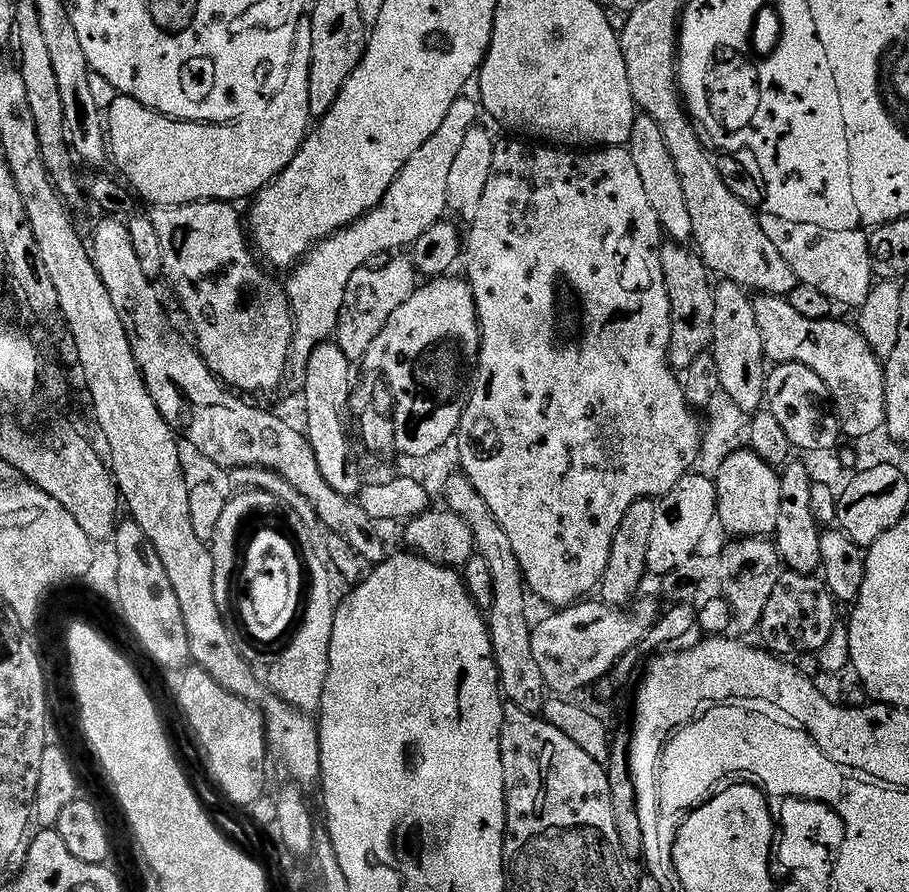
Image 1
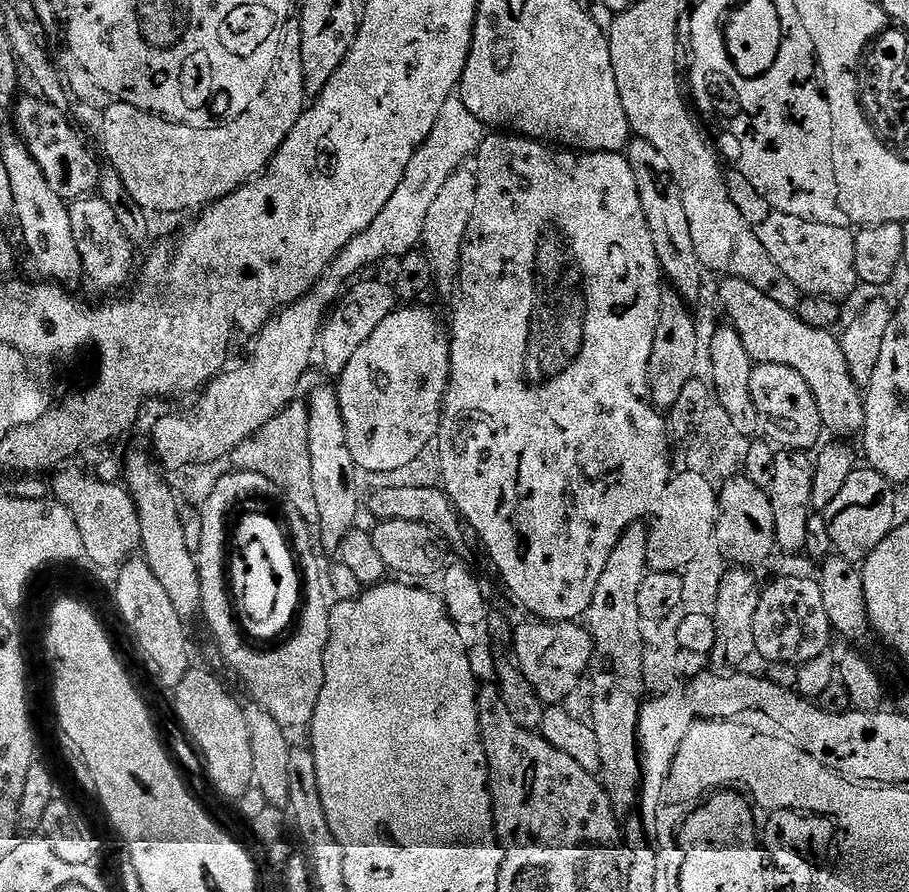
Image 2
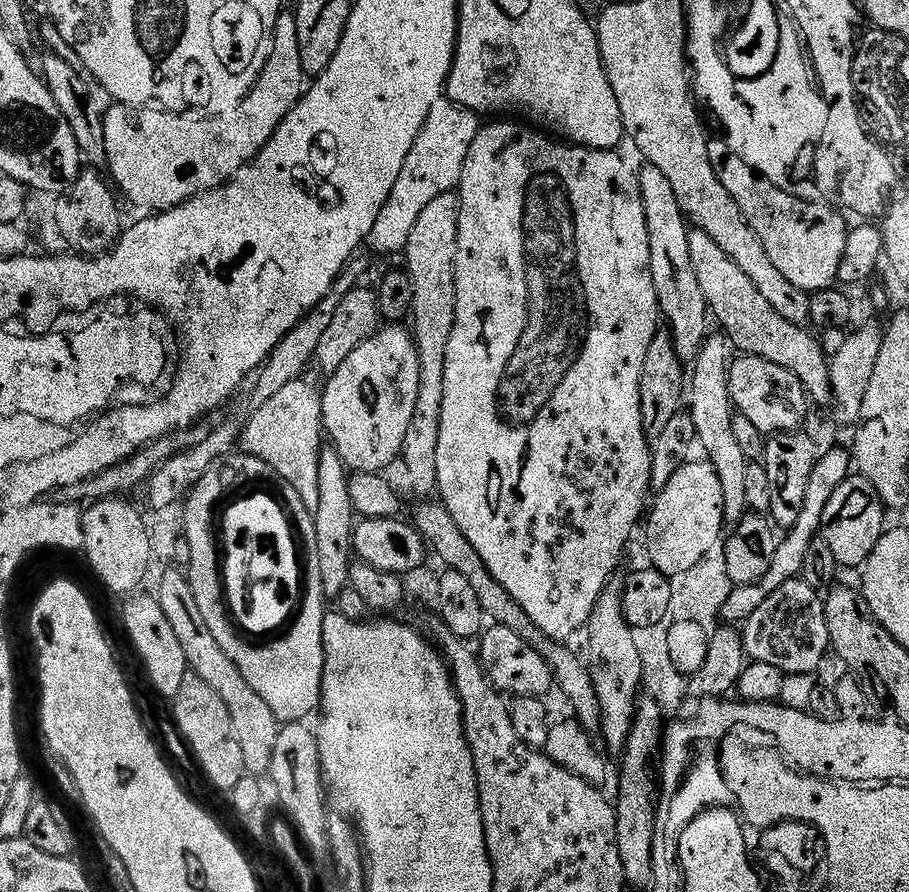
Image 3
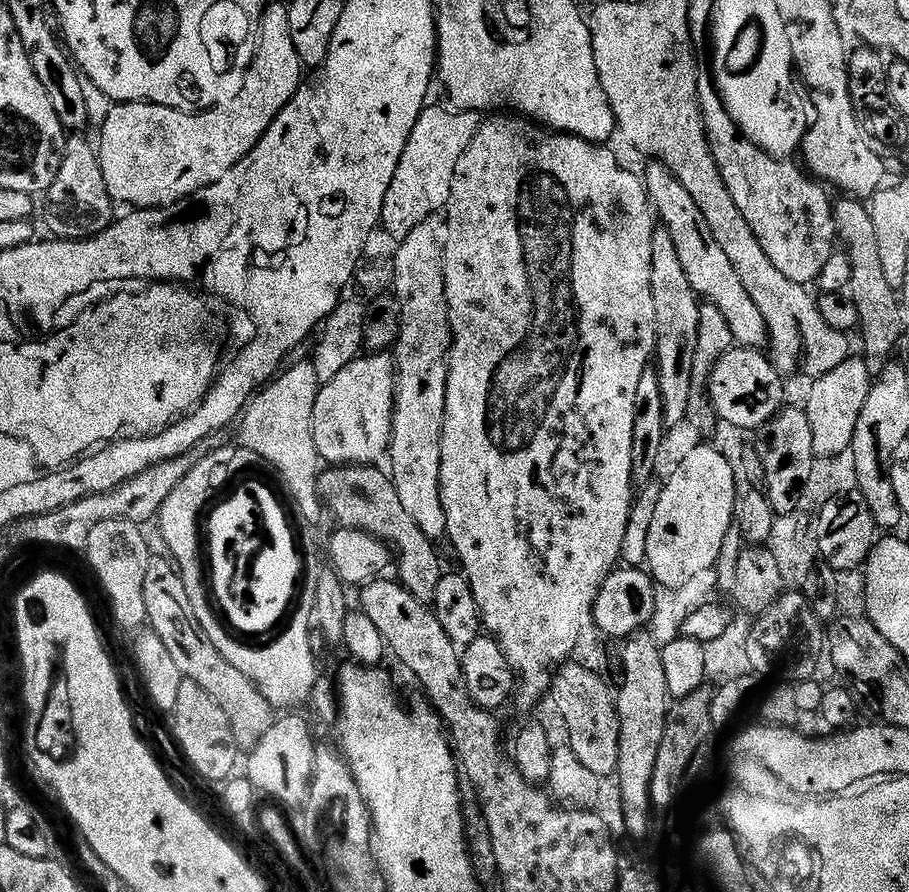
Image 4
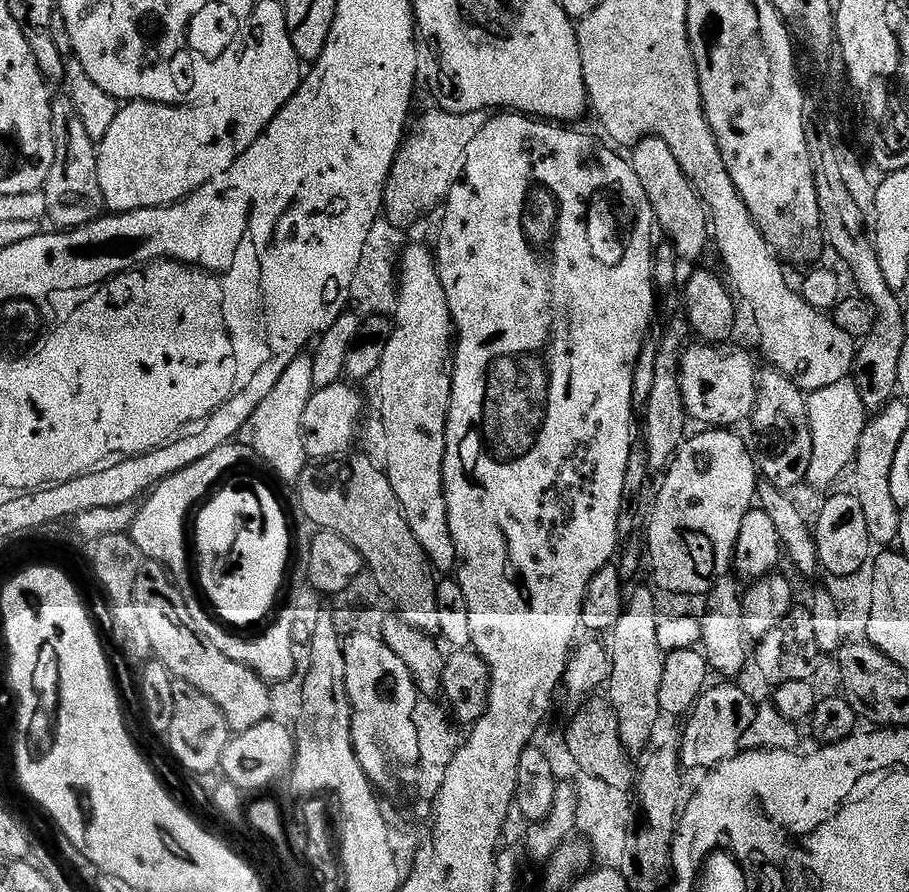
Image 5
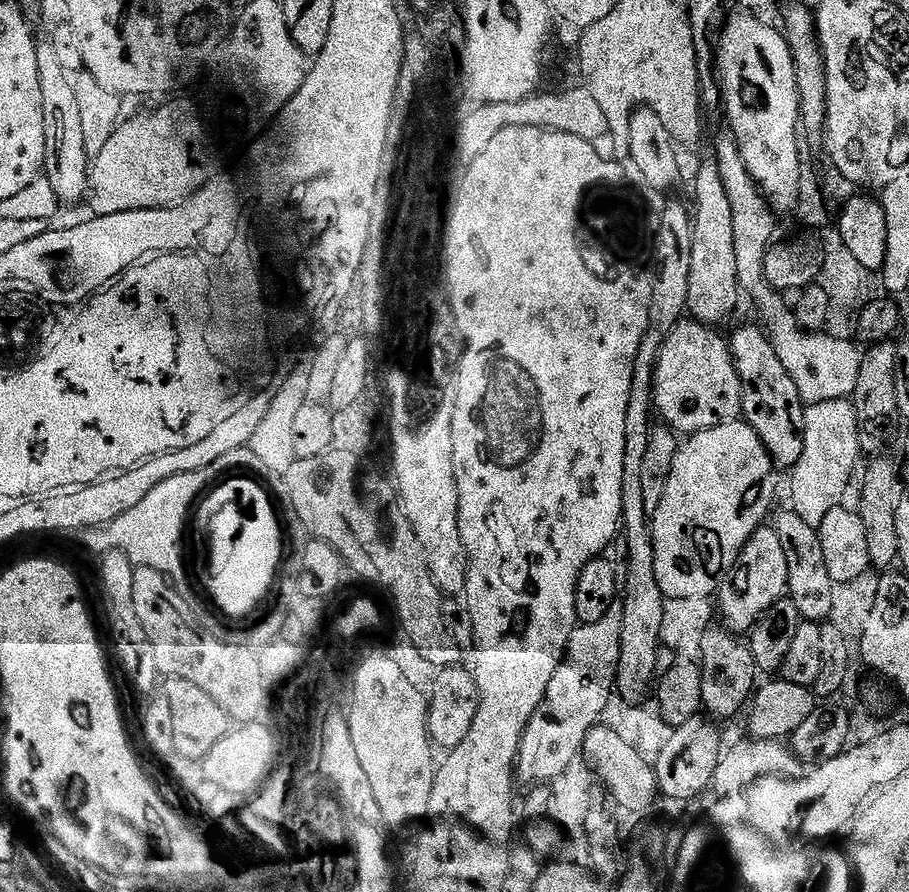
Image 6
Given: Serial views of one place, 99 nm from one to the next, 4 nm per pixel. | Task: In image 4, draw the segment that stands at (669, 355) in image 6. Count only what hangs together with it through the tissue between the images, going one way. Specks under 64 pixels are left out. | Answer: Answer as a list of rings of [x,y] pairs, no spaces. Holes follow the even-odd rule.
[[[733,346],[714,366],[708,379],[707,391],[710,393],[712,407],[721,421],[725,420],[732,428],[753,428],[759,430],[769,424],[785,407],[785,377],[771,359],[759,348]]]

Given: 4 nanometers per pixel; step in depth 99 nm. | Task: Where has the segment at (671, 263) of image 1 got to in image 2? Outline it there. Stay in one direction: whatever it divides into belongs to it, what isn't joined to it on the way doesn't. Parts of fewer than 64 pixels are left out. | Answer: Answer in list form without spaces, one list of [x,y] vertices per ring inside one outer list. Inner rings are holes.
[[[661,287],[660,313],[654,334],[654,350],[650,350],[648,367],[648,394],[653,404],[660,410],[671,410],[678,402],[678,394],[694,378],[696,355],[700,352],[700,332],[696,329],[696,316],[691,312],[689,301],[675,288]]]

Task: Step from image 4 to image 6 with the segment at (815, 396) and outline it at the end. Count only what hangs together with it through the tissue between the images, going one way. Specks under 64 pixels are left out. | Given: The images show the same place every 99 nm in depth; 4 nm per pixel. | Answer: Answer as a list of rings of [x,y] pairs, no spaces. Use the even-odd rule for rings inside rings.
[[[851,399],[809,404],[804,410],[803,454],[791,469],[791,509],[804,522],[819,527],[822,519],[843,500],[862,451],[862,433],[856,421],[856,411]]]

